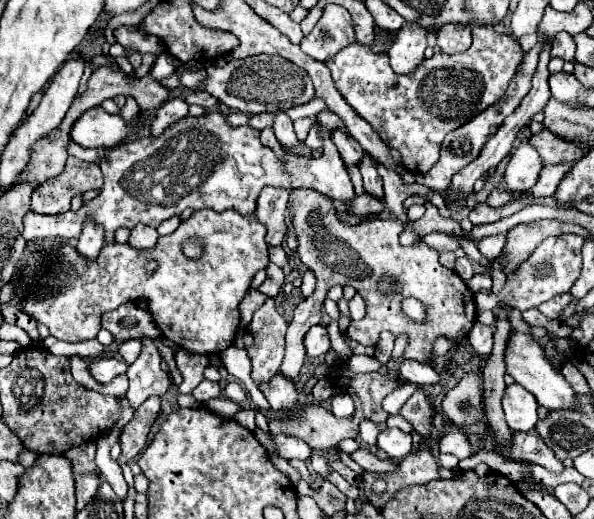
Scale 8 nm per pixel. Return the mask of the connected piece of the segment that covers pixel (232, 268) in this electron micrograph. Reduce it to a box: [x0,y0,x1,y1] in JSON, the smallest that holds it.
[24,210,268,356]

